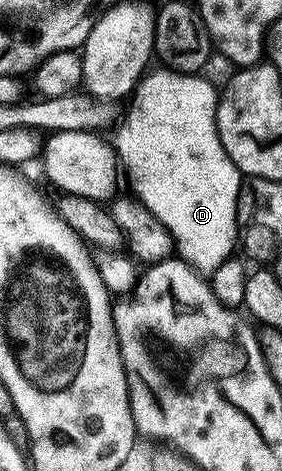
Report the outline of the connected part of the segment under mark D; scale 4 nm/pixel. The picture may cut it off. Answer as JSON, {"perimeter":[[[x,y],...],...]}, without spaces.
{"perimeter":[[[150,70],[143,75],[136,89],[134,105],[126,116],[118,140],[116,139],[116,151],[132,176],[133,195],[169,229],[171,239],[177,245],[180,244],[181,259],[192,268],[210,274],[231,257],[230,250],[236,246],[244,177],[228,158],[218,137],[216,105],[220,96],[217,91],[214,93],[214,88],[205,80],[205,75],[161,71]]]}

